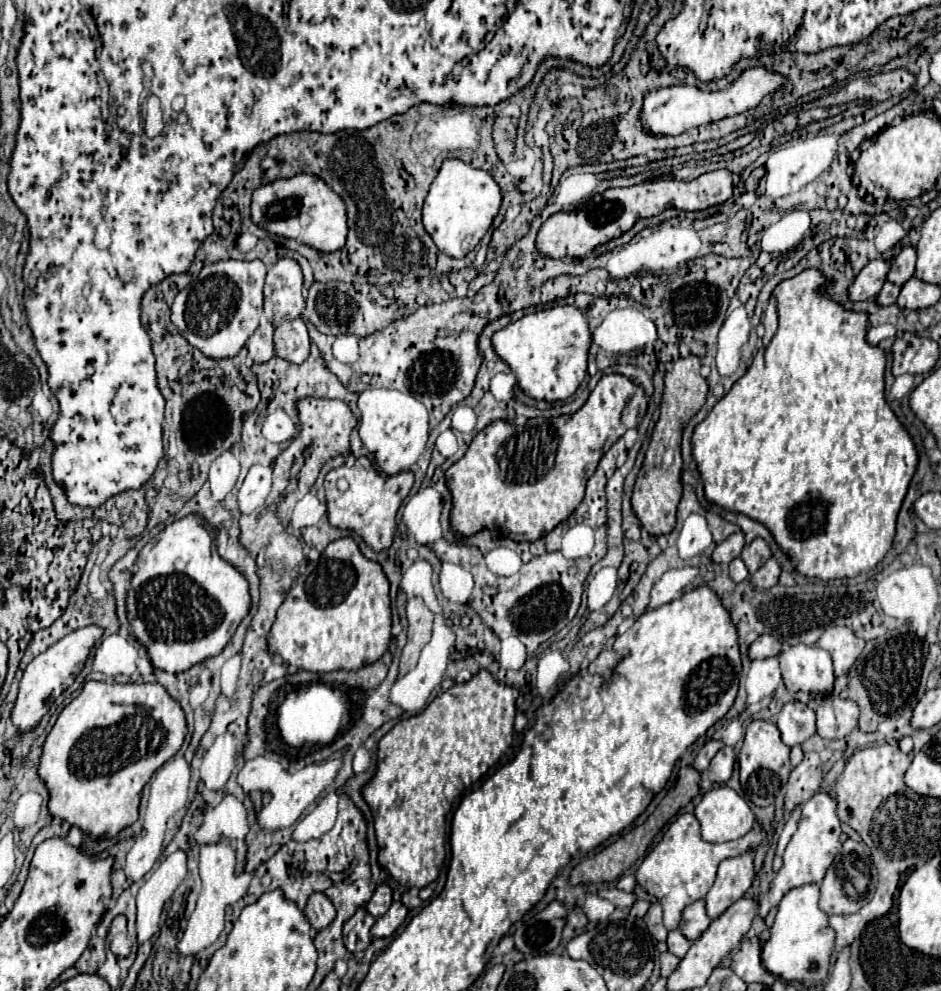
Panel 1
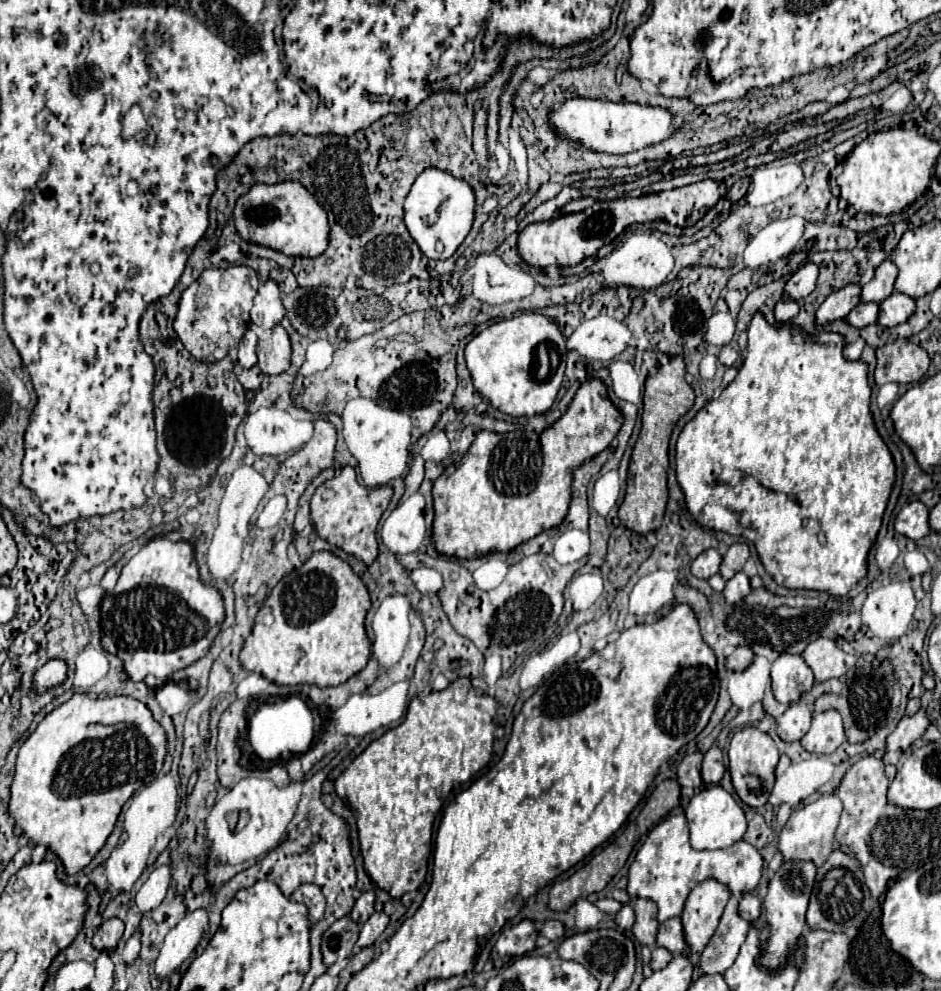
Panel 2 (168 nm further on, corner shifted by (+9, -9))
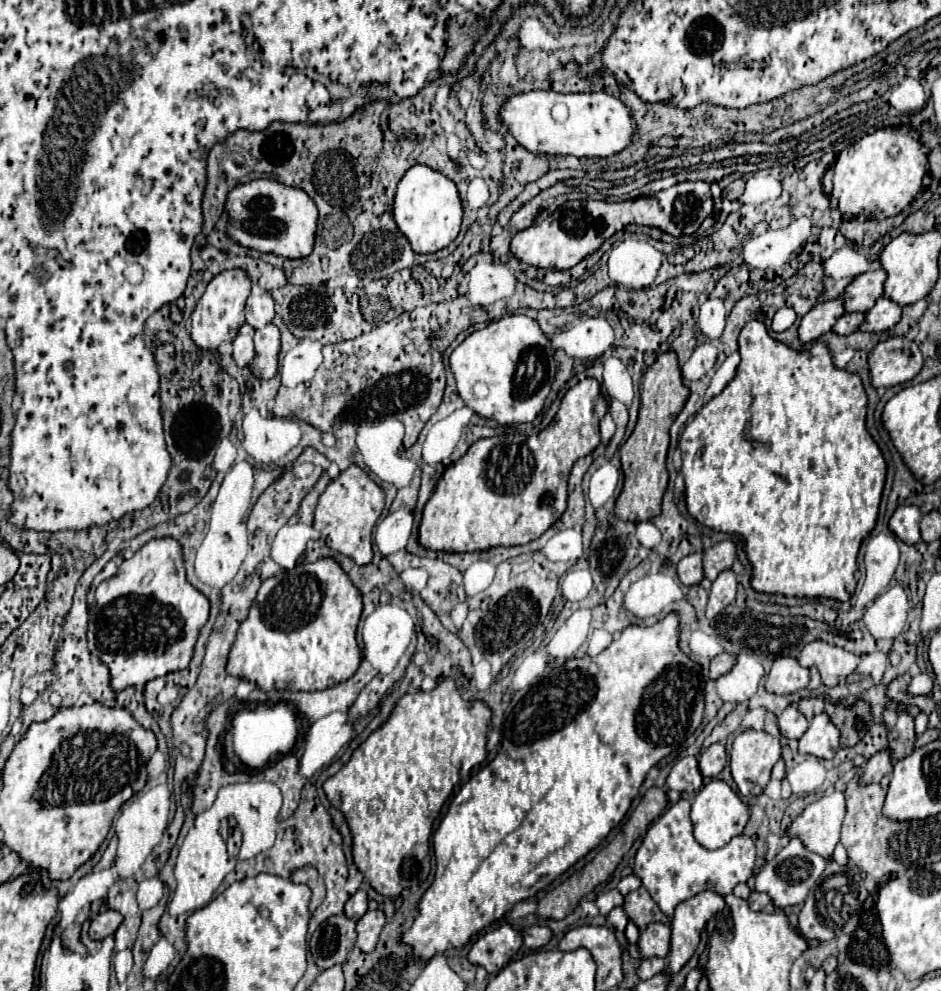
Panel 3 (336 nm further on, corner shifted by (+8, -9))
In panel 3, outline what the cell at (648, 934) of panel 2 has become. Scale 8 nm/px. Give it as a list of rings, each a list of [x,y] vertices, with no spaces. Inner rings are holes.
[[[644,886],[626,896],[624,910],[640,930],[644,930],[650,922],[668,922],[668,918],[660,912],[660,908],[656,906],[648,890],[644,890]]]

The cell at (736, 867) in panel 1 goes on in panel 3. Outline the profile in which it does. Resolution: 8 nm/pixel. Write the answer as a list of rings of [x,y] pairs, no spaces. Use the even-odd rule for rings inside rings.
[[[700,892],[676,906],[672,920],[672,942],[668,956],[668,972],[678,974],[680,968],[692,958],[700,944],[700,934],[706,924],[724,910],[726,902],[716,892]]]

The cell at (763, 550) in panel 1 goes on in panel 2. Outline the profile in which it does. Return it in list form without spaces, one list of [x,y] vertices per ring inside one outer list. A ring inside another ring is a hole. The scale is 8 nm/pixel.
[[[745,542],[731,544],[719,566],[719,574],[723,576],[723,580],[729,580],[733,574],[737,574],[743,568],[743,564],[747,562],[747,558],[749,558],[749,548]]]

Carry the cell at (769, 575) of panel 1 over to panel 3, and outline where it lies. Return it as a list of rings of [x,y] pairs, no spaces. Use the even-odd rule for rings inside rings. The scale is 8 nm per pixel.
[[[724,570],[712,584],[710,588],[710,600],[708,600],[708,610],[706,616],[712,618],[718,612],[722,612],[728,604],[732,604],[736,600],[736,592],[738,592],[738,580],[736,574],[732,570]]]

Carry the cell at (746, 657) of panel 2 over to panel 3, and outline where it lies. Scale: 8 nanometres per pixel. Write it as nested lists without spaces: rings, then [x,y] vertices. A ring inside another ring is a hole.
[[[722,652],[722,654],[718,654],[716,658],[712,658],[710,676],[712,676],[712,678],[718,678],[718,676],[730,672],[734,664],[736,664],[736,656],[734,656],[734,654],[728,654],[728,652]]]

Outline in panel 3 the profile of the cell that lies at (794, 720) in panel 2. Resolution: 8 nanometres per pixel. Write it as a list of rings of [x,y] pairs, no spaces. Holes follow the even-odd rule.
[[[790,704],[780,716],[778,716],[778,728],[782,732],[782,736],[786,738],[800,738],[806,730],[808,730],[808,720],[806,716],[794,706]]]

